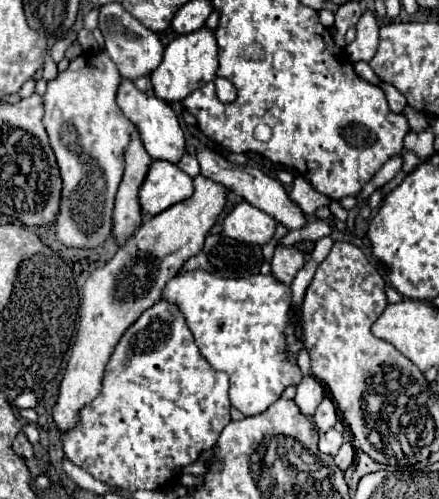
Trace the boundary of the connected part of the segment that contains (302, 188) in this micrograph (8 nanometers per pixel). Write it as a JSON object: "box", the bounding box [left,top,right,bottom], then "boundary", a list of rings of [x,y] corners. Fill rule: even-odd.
{"box":[291,176,329,214],"boundary":[[[297,176],[291,190],[291,200],[303,210],[303,214],[313,214],[319,206],[329,206],[329,198],[325,194],[319,194],[303,176]]]}

